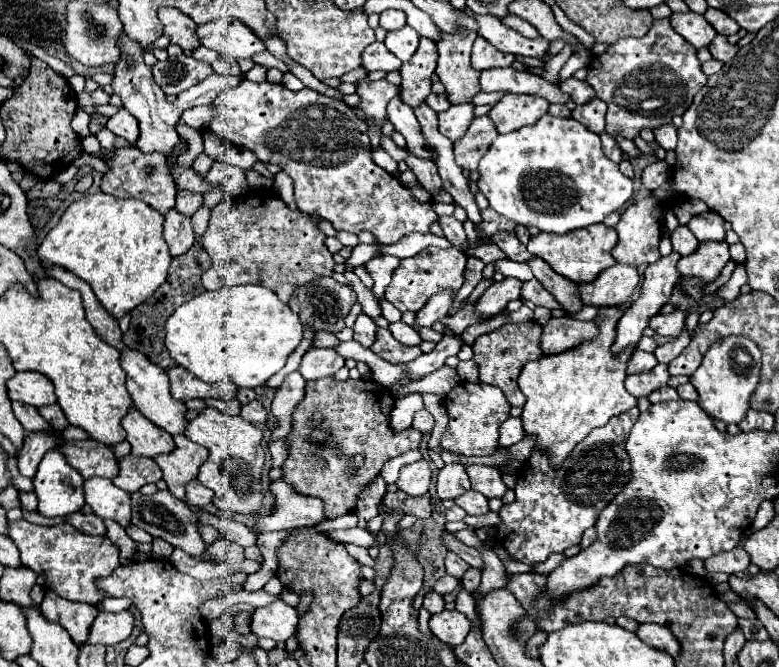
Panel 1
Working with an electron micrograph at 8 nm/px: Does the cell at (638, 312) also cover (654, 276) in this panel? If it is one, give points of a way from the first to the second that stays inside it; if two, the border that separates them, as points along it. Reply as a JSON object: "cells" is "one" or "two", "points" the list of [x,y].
{"cells":"one","points":[[650,294]]}

